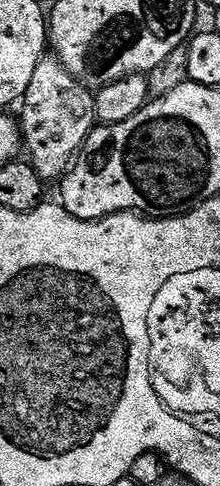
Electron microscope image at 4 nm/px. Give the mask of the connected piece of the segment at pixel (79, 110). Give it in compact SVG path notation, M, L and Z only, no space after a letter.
M49 55L39 63L31 79L31 87L25 92L21 103L23 109L19 116L19 128L25 149L29 151L29 163L44 182L52 183L61 173L71 171L81 157L85 141L95 125L94 94L61 66L56 56Z

